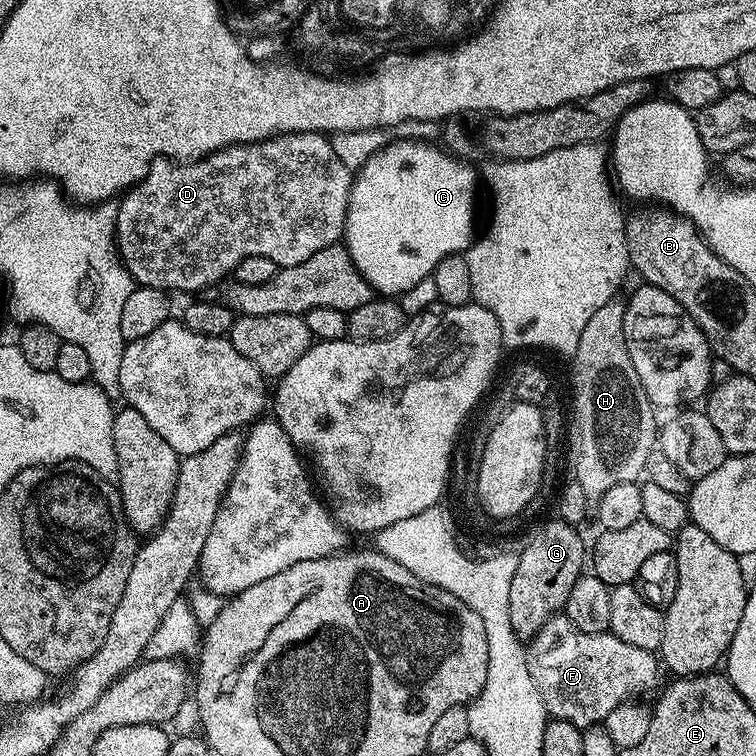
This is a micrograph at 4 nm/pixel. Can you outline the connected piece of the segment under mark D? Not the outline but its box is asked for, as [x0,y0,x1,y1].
[116,132,354,276]

